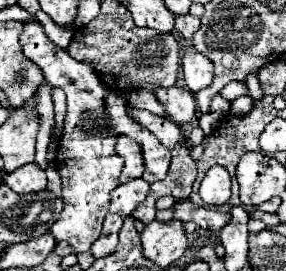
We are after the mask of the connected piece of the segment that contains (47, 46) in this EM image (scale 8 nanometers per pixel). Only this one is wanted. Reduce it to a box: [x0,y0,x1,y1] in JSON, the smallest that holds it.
[20,19,124,251]

